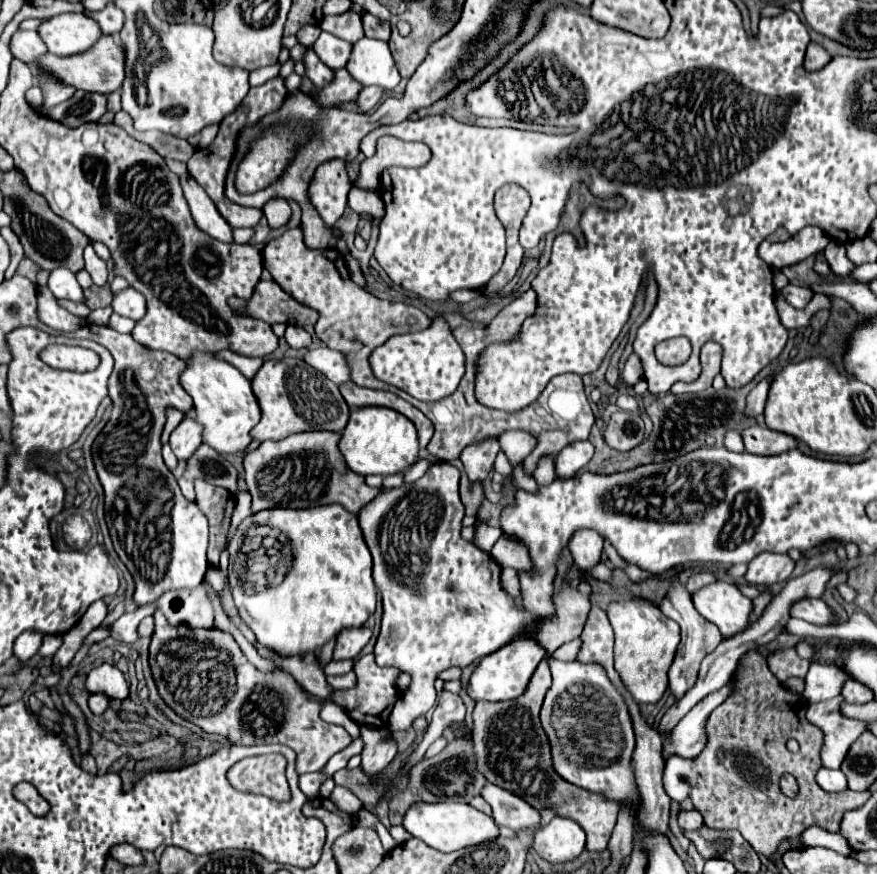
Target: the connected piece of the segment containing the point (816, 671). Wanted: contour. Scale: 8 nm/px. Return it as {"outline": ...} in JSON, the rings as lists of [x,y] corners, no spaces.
{"outline":[[[811,663],[809,673],[805,677],[805,691],[803,697],[809,703],[819,703],[825,699],[833,699],[841,693],[841,687],[845,685],[845,679],[849,675],[835,665],[821,665],[821,663]]]}

